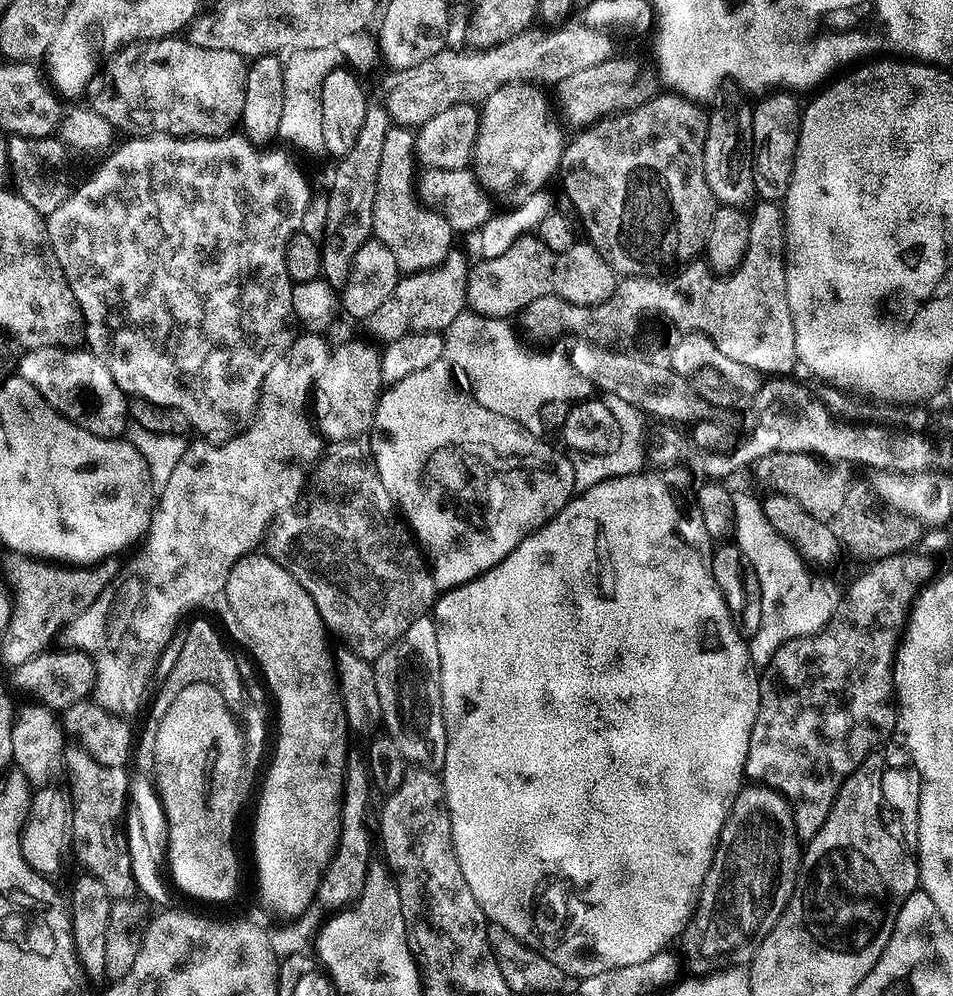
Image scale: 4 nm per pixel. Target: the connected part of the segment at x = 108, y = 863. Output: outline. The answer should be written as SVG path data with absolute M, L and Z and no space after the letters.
M72 742L64 749L64 770L68 788L72 791L70 801L70 829L72 828L72 852L85 873L94 875L106 886L113 900L130 900L137 895L134 874L131 873L130 850L125 836L126 805L130 800L130 776L124 768L102 766L79 743Z

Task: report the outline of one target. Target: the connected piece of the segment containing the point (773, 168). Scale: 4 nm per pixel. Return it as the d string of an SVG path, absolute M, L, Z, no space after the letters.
M772 90L755 101L752 110L752 150L750 159L754 170L754 186L756 196L764 202L780 202L788 192L790 178L794 170L794 158L798 150L798 134L800 133L801 101L796 101L791 91Z

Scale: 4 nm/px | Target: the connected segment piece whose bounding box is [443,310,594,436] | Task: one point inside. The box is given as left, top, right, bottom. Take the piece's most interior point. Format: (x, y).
(511, 380)

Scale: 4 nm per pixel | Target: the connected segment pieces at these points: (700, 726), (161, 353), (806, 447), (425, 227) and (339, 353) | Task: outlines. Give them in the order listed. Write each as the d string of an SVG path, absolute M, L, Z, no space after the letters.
M645 470L634 476L627 476L618 480L607 480L595 484L592 488L583 489L573 495L572 500L563 508L554 519L546 521L537 532L532 532L498 566L486 570L478 578L466 582L457 588L449 588L437 595L434 605L434 619L438 625L438 654L442 662L442 714L446 722L446 758L442 769L444 782L444 797L448 803L448 813L452 823L452 837L454 838L454 854L458 854L458 866L462 866L462 878L466 878L466 886L474 893L478 906L482 906L484 917L493 924L502 926L502 930L510 930L514 938L518 938L526 946L538 950L558 970L564 972L565 977L583 978L602 974L602 970L614 970L622 966L635 966L637 962L646 962L646 958L654 958L654 954L665 951L672 939L679 937L688 920L692 917L692 910L697 895L710 870L710 862L716 853L716 839L720 837L722 826L728 817L728 809L736 799L745 779L744 763L746 754L750 750L750 734L754 730L754 718L758 718L760 709L760 677L758 669L750 658L748 641L738 634L734 622L730 618L730 610L726 606L726 598L722 598L722 590L718 590L718 582L714 582L712 569L712 553L714 541L706 534L706 526L702 526L702 518L695 510L686 509L680 505L680 500L668 489L664 480L655 476L652 470Z
M243 134L191 138L145 136L130 138L126 142L109 151L99 161L101 164L96 173L46 218L50 246L80 307L87 351L93 352L104 363L121 390L129 397L149 400L163 408L178 410L178 414L186 414L193 433L199 434L209 444L224 444L251 428L262 403L264 383L292 351L292 344L297 340L292 290L286 284L284 288L284 282L289 279L286 254L289 242L301 231L303 218L313 203L312 188L303 170L286 153L279 152L276 146L253 144Z
M773 377L767 379L762 386L764 395L766 394L766 404L764 413L758 420L758 426L754 433L735 441L735 444L727 452L706 452L695 449L692 446L691 439L684 433L672 426L666 426L661 434L660 440L656 446L651 449L650 462L653 467L674 468L676 466L688 466L700 477L712 482L723 481L729 470L734 474L738 470L753 465L757 460L765 457L766 454L782 453L810 453L814 456L824 459L829 463L839 464L862 464L868 468L874 469L874 472L891 472L901 476L916 476L927 471L934 460L934 446L926 438L925 433L909 432L901 427L885 425L880 422L853 422L836 417L833 412L823 404L819 395L810 392L806 387L798 382L792 381L792 378Z
M394 126L386 134L384 145L382 145L382 163L378 165L378 186L374 194L374 226L372 234L375 239L381 240L394 254L394 262L398 262L401 273L421 272L438 266L446 258L446 254L453 251L454 233L450 222L441 212L428 207L418 195L418 159L416 156L416 135L413 129L405 126Z
M348 340L332 348L326 379L314 392L314 418L319 431L329 441L347 442L372 431L376 407L386 388L382 352L375 348L375 343L372 344L364 340Z

